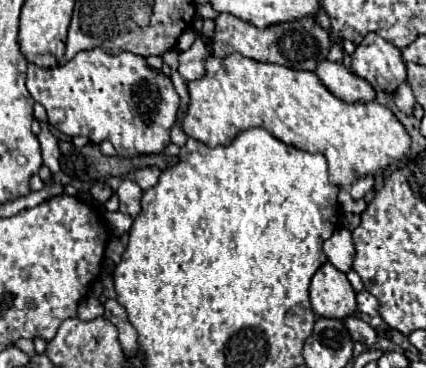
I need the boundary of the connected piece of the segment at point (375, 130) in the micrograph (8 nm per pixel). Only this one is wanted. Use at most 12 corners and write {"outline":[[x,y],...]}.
{"outline":[[208,58],[182,128],[210,148],[260,126],[328,160],[340,188],[410,134],[314,72]]}

